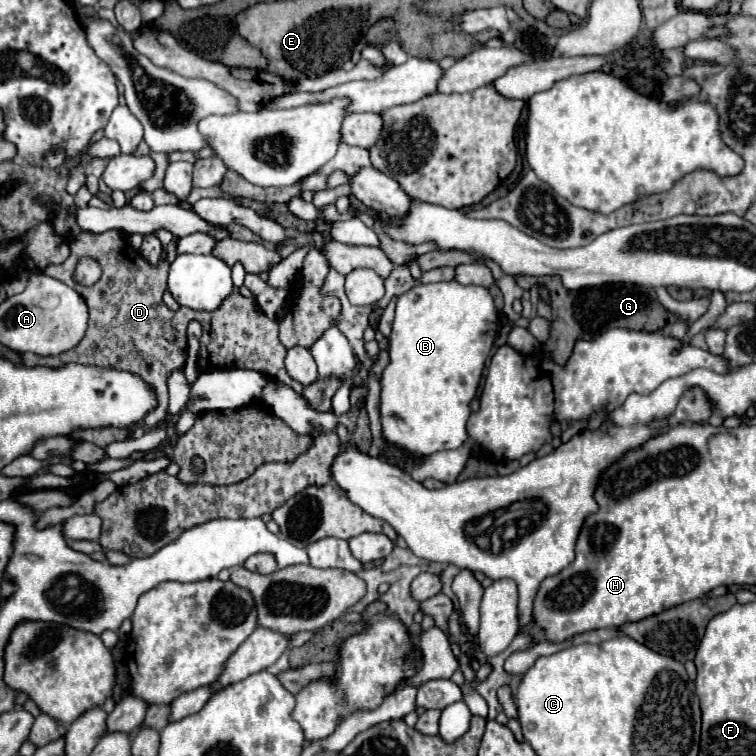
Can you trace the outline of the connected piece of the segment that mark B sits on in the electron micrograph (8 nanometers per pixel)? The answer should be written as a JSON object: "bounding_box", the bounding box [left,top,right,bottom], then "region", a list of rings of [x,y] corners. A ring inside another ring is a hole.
{"bounding_box":[380,283,498,453],"region":[[[416,283],[396,303],[396,319],[390,335],[390,365],[384,369],[380,385],[380,415],[384,439],[412,453],[436,453],[440,449],[458,449],[466,439],[466,421],[470,417],[470,401],[476,395],[484,361],[490,355],[494,337],[498,335],[498,311],[486,287],[448,283]],[[396,417],[410,429],[398,429]]]}

